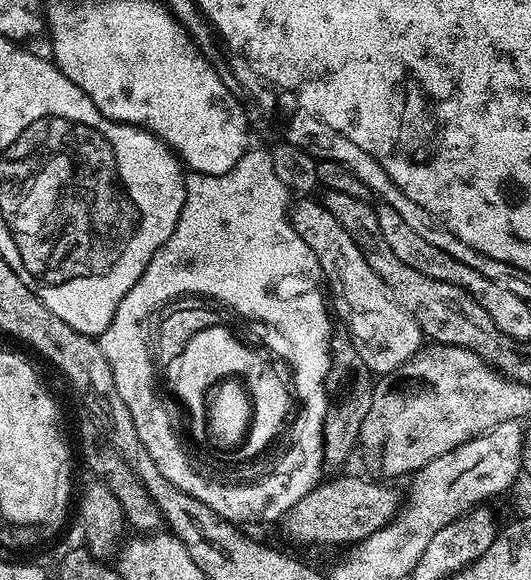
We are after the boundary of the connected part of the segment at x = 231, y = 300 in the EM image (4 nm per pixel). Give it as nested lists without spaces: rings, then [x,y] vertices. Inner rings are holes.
[[[253,146],[253,147],[250,147],[250,148],[249,148],[249,149],[248,149],[248,150],[247,150],[247,151],[245,151],[245,153],[244,153],[244,154],[243,154],[243,158],[239,158],[239,162],[238,162],[238,163],[237,163],[237,164],[236,164],[236,165],[235,165],[235,166],[234,166],[234,168],[232,168],[232,169],[231,169],[231,170],[227,170],[227,174],[219,174],[219,175],[218,175],[218,176],[203,176],[203,175],[200,175],[200,174],[189,174],[189,175],[186,175],[186,177],[185,177],[185,201],[184,201],[184,202],[183,202],[183,210],[182,210],[182,211],[181,211],[181,213],[180,213],[180,214],[179,214],[179,222],[178,222],[178,223],[177,223],[177,225],[176,225],[176,226],[175,226],[175,230],[174,230],[174,231],[173,231],[173,233],[172,233],[172,234],[171,234],[171,238],[167,238],[167,242],[166,242],[166,243],[165,243],[165,244],[164,244],[164,246],[163,246],[163,247],[162,247],[162,248],[160,248],[160,249],[159,249],[159,250],[158,250],[158,252],[157,252],[157,253],[156,253],[156,254],[155,254],[155,258],[151,258],[151,262],[147,262],[147,270],[143,270],[143,274],[142,274],[142,275],[141,275],[141,277],[140,277],[140,278],[139,278],[139,282],[135,282],[135,286],[131,286],[131,290],[127,290],[127,294],[126,294],[126,295],[125,295],[125,297],[124,297],[124,298],[123,298],[123,302],[119,302],[119,306],[118,306],[118,307],[117,307],[117,309],[116,309],[116,310],[115,310],[115,318],[114,318],[114,319],[113,319],[113,321],[112,321],[112,322],[111,322],[111,326],[107,326],[107,330],[103,330],[103,334],[102,334],[102,335],[101,335],[101,336],[100,336],[100,338],[99,338],[99,343],[100,343],[100,346],[101,346],[101,349],[102,349],[102,350],[103,350],[103,354],[104,354],[104,355],[105,355],[105,357],[106,357],[106,358],[107,358],[107,362],[108,362],[108,363],[109,363],[109,365],[110,365],[110,366],[111,366],[111,374],[115,374],[115,390],[119,390],[119,398],[123,398],[123,403],[125,403],[125,404],[126,404],[126,405],[127,405],[127,410],[131,410],[131,419],[132,419],[132,420],[133,420],[133,421],[135,421],[135,430],[136,430],[136,432],[138,432],[138,434],[139,434],[139,438],[140,438],[140,439],[141,439],[141,441],[142,441],[142,442],[143,442],[143,446],[145,446],[145,447],[146,447],[146,449],[147,449],[147,454],[150,454],[150,455],[151,455],[151,458],[155,458],[155,466],[159,466],[159,472],[160,472],[160,473],[161,473],[161,474],[162,474],[162,476],[163,476],[163,478],[166,478],[166,480],[168,480],[168,481],[169,481],[169,482],[171,482],[171,484],[172,484],[172,485],[173,485],[173,486],[178,486],[178,488],[179,488],[179,490],[183,490],[183,492],[184,492],[184,493],[187,493],[187,494],[190,494],[190,496],[192,496],[192,497],[193,497],[193,498],[198,498],[198,499],[199,499],[199,500],[200,500],[200,501],[201,501],[201,502],[203,502],[203,504],[204,504],[204,505],[207,505],[207,506],[211,506],[211,510],[215,510],[215,512],[216,512],[216,513],[217,513],[217,514],[219,514],[219,516],[220,516],[220,517],[222,517],[222,518],[223,518],[223,519],[225,519],[225,520],[227,520],[227,521],[231,521],[231,522],[232,522],[232,523],[233,523],[233,524],[236,524],[236,525],[238,525],[238,526],[246,526],[246,525],[245,525],[245,524],[247,524],[247,523],[249,523],[249,522],[271,522],[271,521],[273,521],[273,520],[277,520],[277,521],[280,521],[280,520],[281,520],[281,519],[282,519],[282,518],[283,518],[283,517],[284,517],[284,516],[285,516],[285,515],[286,515],[286,513],[288,513],[288,512],[289,512],[289,511],[290,511],[290,510],[291,510],[291,507],[292,507],[292,506],[295,506],[295,504],[296,504],[296,503],[297,503],[297,502],[299,502],[299,499],[300,499],[300,498],[303,498],[303,497],[305,497],[305,496],[306,496],[306,494],[308,494],[308,493],[309,493],[309,492],[310,492],[310,490],[312,490],[312,489],[313,489],[313,488],[314,488],[314,486],[316,486],[316,485],[317,485],[317,484],[318,484],[318,483],[320,483],[320,480],[321,480],[321,479],[322,479],[322,476],[321,476],[321,468],[322,468],[322,469],[324,469],[324,466],[325,466],[325,463],[324,463],[324,430],[325,430],[325,418],[326,418],[326,406],[327,406],[327,404],[328,404],[328,401],[329,401],[329,391],[328,391],[328,388],[326,388],[326,386],[325,386],[325,377],[326,377],[326,376],[328,376],[328,374],[329,374],[329,363],[330,363],[330,357],[329,357],[329,339],[330,339],[330,337],[331,337],[331,336],[332,336],[332,333],[333,333],[333,328],[332,328],[332,326],[331,326],[331,327],[330,327],[330,326],[329,326],[329,316],[330,316],[330,318],[331,318],[331,308],[330,308],[330,305],[329,305],[329,304],[328,304],[328,303],[327,303],[327,296],[326,296],[326,293],[325,293],[325,292],[324,292],[324,291],[323,291],[323,288],[322,288],[322,284],[323,284],[323,277],[322,277],[322,275],[321,275],[321,267],[320,267],[320,266],[319,266],[319,262],[318,262],[318,261],[317,261],[317,259],[316,259],[316,258],[315,258],[315,254],[314,254],[314,253],[313,253],[313,252],[312,252],[312,250],[311,250],[311,249],[310,249],[310,248],[309,248],[309,247],[308,247],[308,246],[307,246],[307,242],[303,242],[303,238],[299,238],[299,234],[297,234],[297,233],[296,233],[296,232],[295,232],[295,230],[294,230],[294,229],[293,229],[293,224],[292,224],[292,222],[291,222],[291,221],[290,221],[290,220],[289,220],[289,213],[290,213],[290,209],[289,209],[289,207],[290,207],[290,204],[291,204],[291,199],[290,199],[290,200],[289,200],[289,197],[291,197],[291,192],[290,192],[290,190],[289,190],[289,189],[288,189],[288,188],[286,188],[286,186],[285,186],[285,185],[284,185],[284,184],[283,184],[283,182],[281,182],[281,181],[280,181],[280,180],[279,180],[279,178],[277,178],[277,177],[276,177],[276,176],[275,176],[275,167],[273,167],[273,166],[272,166],[272,158],[271,158],[271,156],[270,156],[270,153],[269,153],[269,152],[268,152],[268,151],[266,151],[266,149],[265,149],[265,150],[263,150],[263,149],[261,149],[261,148],[256,148],[256,146]],[[157,311],[159,311],[159,312],[158,312],[158,313],[160,313],[160,312],[162,312],[162,313],[167,313],[167,312],[170,312],[170,313],[171,313],[171,314],[183,314],[183,315],[184,315],[184,316],[192,316],[192,317],[194,317],[194,318],[200,318],[200,316],[201,316],[201,315],[205,315],[205,316],[210,316],[210,318],[211,318],[211,319],[213,319],[213,320],[217,320],[217,319],[221,319],[221,320],[226,320],[226,322],[227,322],[227,323],[229,323],[229,324],[230,324],[230,326],[231,326],[231,327],[233,327],[233,332],[225,332],[225,333],[223,333],[223,334],[222,334],[222,336],[217,336],[217,337],[213,337],[213,336],[212,336],[212,334],[211,334],[211,333],[209,333],[209,332],[197,332],[197,331],[198,331],[198,330],[189,330],[189,331],[186,331],[186,332],[185,332],[185,333],[184,333],[184,335],[182,335],[182,336],[181,336],[181,337],[180,337],[180,340],[181,340],[181,339],[182,339],[182,340],[181,340],[181,342],[179,342],[179,343],[177,343],[177,344],[176,344],[176,346],[173,346],[173,347],[171,347],[171,348],[170,348],[170,350],[169,350],[169,349],[167,349],[167,348],[157,348],[157,349],[155,349],[155,350],[154,350],[154,352],[153,352],[153,356],[154,356],[154,358],[155,358],[155,359],[157,359],[157,364],[158,364],[158,366],[159,366],[159,367],[161,367],[161,377],[159,377],[159,378],[158,378],[158,380],[157,380],[157,384],[156,384],[156,382],[155,382],[155,370],[154,370],[154,368],[153,368],[153,360],[152,360],[152,358],[151,358],[151,352],[150,352],[150,350],[149,350],[149,322],[150,322],[150,320],[151,320],[151,318],[152,318],[152,316],[153,316],[153,314],[154,314],[154,313],[155,313],[155,312],[157,312]],[[249,320],[258,320],[258,322],[259,322],[259,323],[261,323],[261,324],[266,324],[266,326],[267,326],[267,327],[269,327],[269,328],[274,328],[274,330],[275,330],[275,331],[277,331],[277,332],[278,332],[278,334],[279,334],[279,335],[281,335],[281,336],[272,336],[272,334],[271,334],[271,333],[269,333],[269,332],[264,332],[264,330],[263,330],[263,329],[261,329],[261,328],[252,328],[252,326],[251,326],[251,325],[249,325]],[[209,356],[210,356],[210,358],[211,358],[211,359],[213,359],[213,360],[214,360],[214,362],[215,362],[215,363],[217,363],[217,364],[221,364],[221,368],[222,368],[222,370],[223,370],[223,372],[222,372],[222,374],[221,374],[221,375],[220,375],[220,380],[218,380],[218,379],[215,379],[215,378],[214,378],[214,377],[213,377],[213,378],[211,378],[211,377],[209,377]],[[293,361],[295,361],[295,363],[296,363],[296,369],[295,369],[295,371],[296,371],[296,378],[297,378],[297,385],[299,385],[299,390],[295,390],[295,392],[293,392],[293,394],[291,394],[291,396],[285,396],[285,392],[283,392],[283,388],[281,388],[281,386],[279,386],[279,384],[283,384],[283,382],[287,382],[287,370],[289,370],[289,366],[291,366],[291,362],[293,362]],[[239,380],[241,380],[241,382],[245,382],[245,386],[247,386],[247,388],[245,388],[245,390],[243,390],[243,396],[245,396],[245,402],[251,402],[251,404],[249,404],[249,405],[248,405],[248,406],[247,406],[247,418],[248,418],[248,420],[247,420],[247,425],[246,425],[246,429],[244,429],[244,430],[243,430],[243,433],[242,433],[242,438],[239,438],[239,439],[238,439],[238,441],[236,441],[236,442],[235,442],[235,446],[227,446],[227,444],[226,444],[226,443],[221,443],[221,444],[214,444],[214,442],[213,442],[213,439],[212,439],[212,438],[211,438],[211,426],[210,426],[210,425],[209,425],[209,424],[208,424],[208,423],[209,423],[209,410],[210,410],[210,409],[211,409],[211,408],[212,408],[212,403],[211,403],[211,401],[212,401],[212,400],[213,400],[213,398],[214,398],[214,396],[217,396],[217,390],[216,390],[216,387],[217,387],[217,386],[218,386],[218,385],[219,385],[219,383],[220,383],[220,384],[222,384],[222,385],[226,385],[226,384],[230,384],[230,382],[235,382],[235,384],[236,384],[236,385],[238,385],[238,386],[239,386]],[[289,404],[305,404],[305,408],[301,408],[301,410],[299,410],[299,412],[295,412],[295,410],[285,410],[285,408],[287,408],[287,406],[289,406]],[[251,450],[253,450],[253,451],[254,451],[254,452],[255,452],[255,453],[257,453],[257,454],[259,454],[259,453],[261,453],[261,452],[263,452],[263,453],[265,453],[265,454],[264,454],[264,456],[263,456],[263,464],[264,464],[264,466],[265,466],[265,467],[267,467],[267,468],[271,468],[271,470],[270,470],[270,471],[269,471],[269,472],[267,472],[267,473],[265,473],[265,474],[264,474],[264,475],[263,475],[263,476],[262,476],[262,477],[261,477],[261,478],[260,478],[260,479],[259,479],[259,480],[258,480],[258,482],[257,482],[257,483],[255,483],[255,484],[247,484],[247,485],[243,485],[243,484],[239,484],[239,485],[237,485],[237,486],[229,486],[229,485],[227,485],[227,484],[221,484],[221,483],[219,483],[219,482],[213,482],[213,481],[211,481],[211,480],[209,480],[209,479],[207,479],[207,478],[205,478],[205,477],[204,477],[204,476],[203,476],[203,475],[202,475],[202,474],[201,474],[201,473],[199,473],[199,472],[198,472],[198,470],[197,470],[197,469],[196,469],[196,468],[195,468],[195,467],[197,467],[197,468],[201,468],[201,467],[205,467],[205,468],[209,468],[209,467],[211,467],[211,466],[212,466],[212,464],[213,464],[213,456],[217,456],[217,455],[221,455],[221,460],[222,460],[222,462],[223,462],[223,463],[225,463],[225,464],[226,464],[226,466],[227,466],[227,467],[229,467],[229,468],[231,468],[231,467],[233,467],[233,466],[234,466],[234,464],[237,464],[237,463],[239,463],[239,462],[243,462],[243,461],[245,461],[245,460],[246,460],[246,458],[247,458],[247,455],[249,455],[249,454],[250,454],[250,452],[251,452]]]

